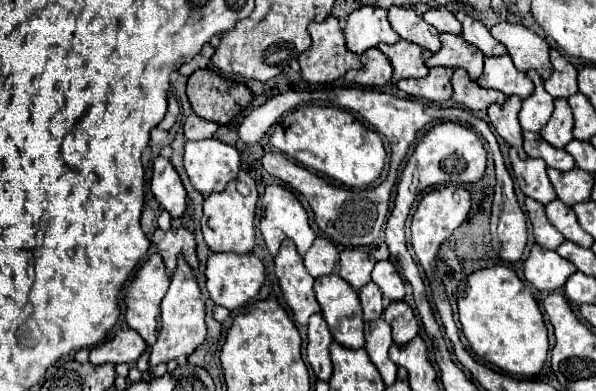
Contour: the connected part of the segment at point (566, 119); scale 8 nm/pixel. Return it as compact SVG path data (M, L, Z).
M555 99L555 111L543 127L541 137L553 147L565 147L573 139L573 113L567 99Z

